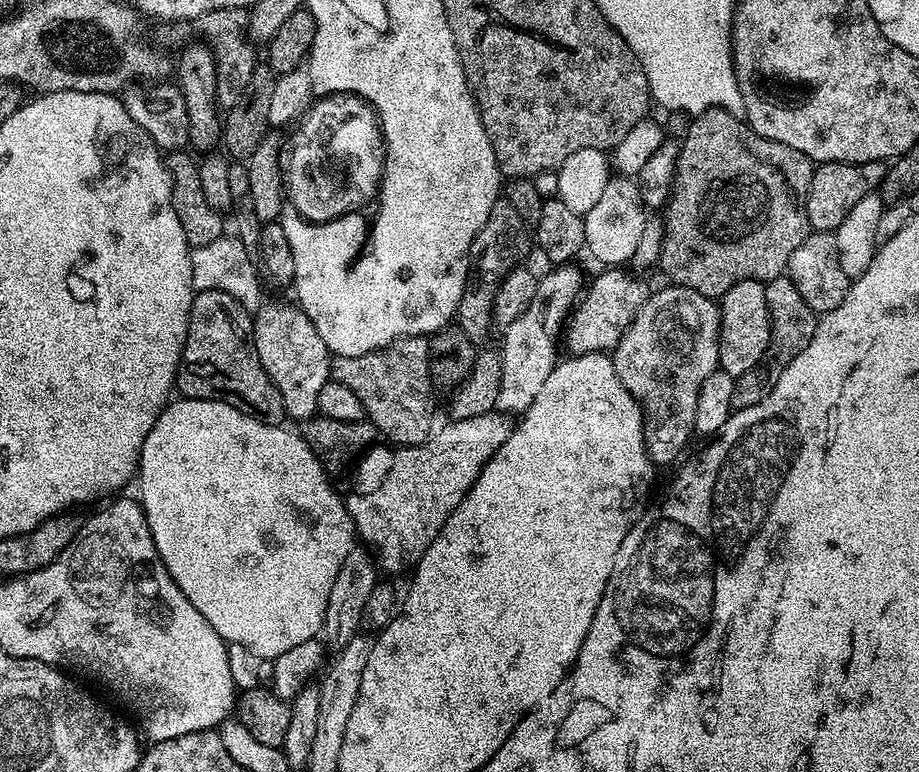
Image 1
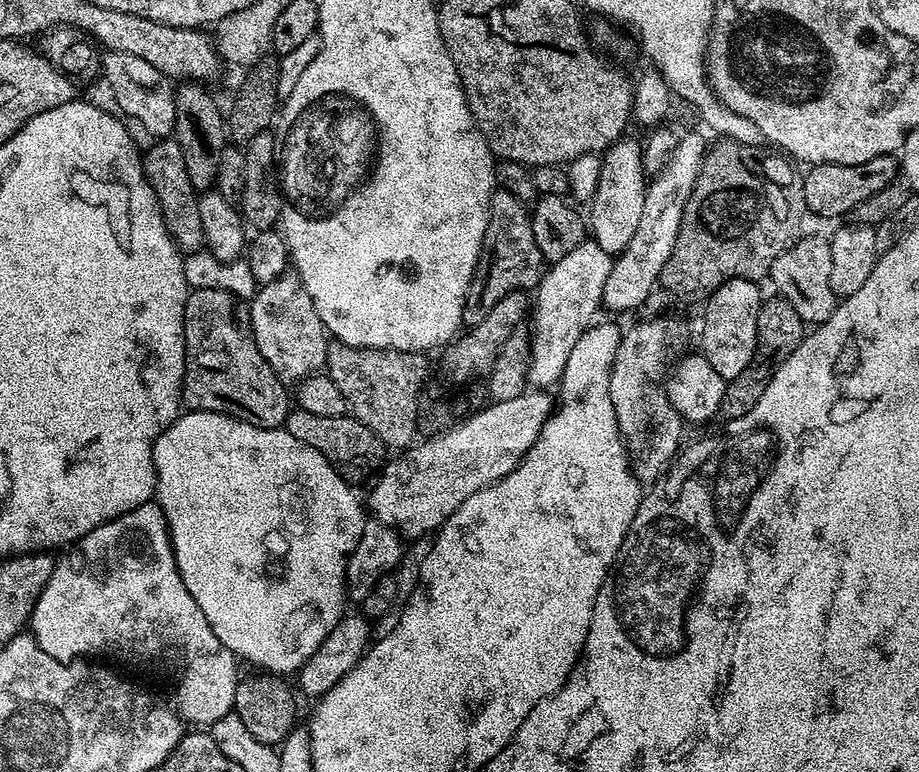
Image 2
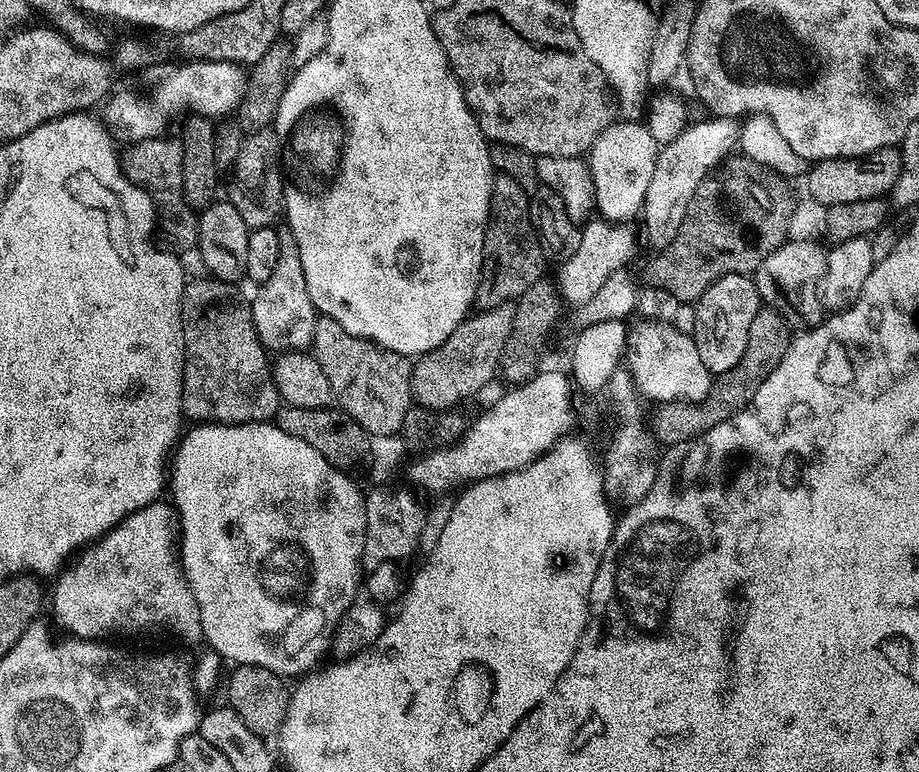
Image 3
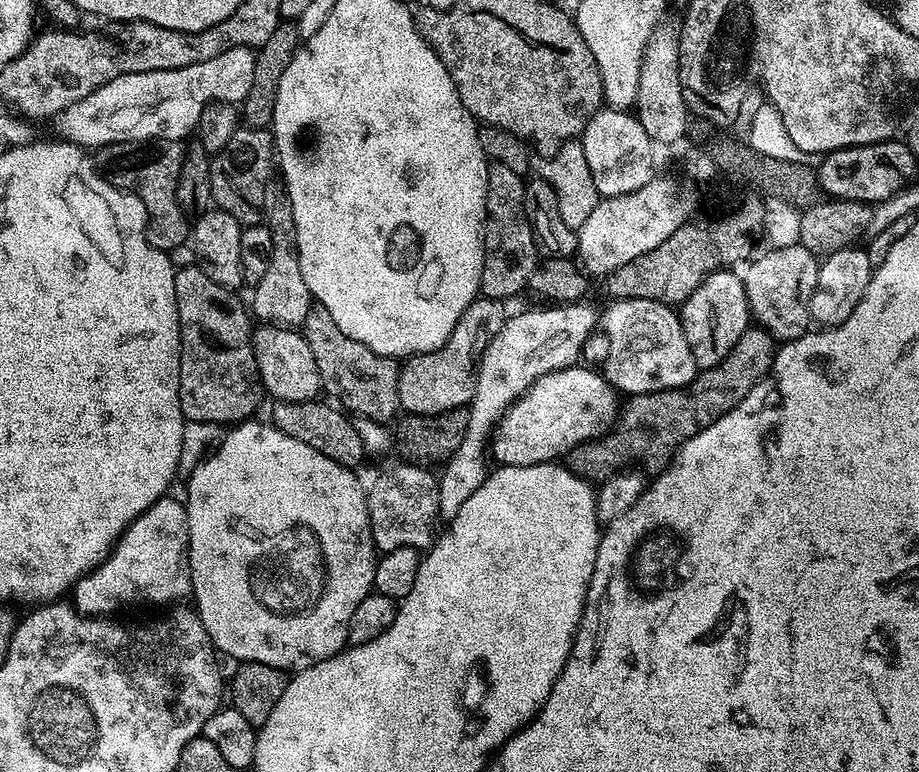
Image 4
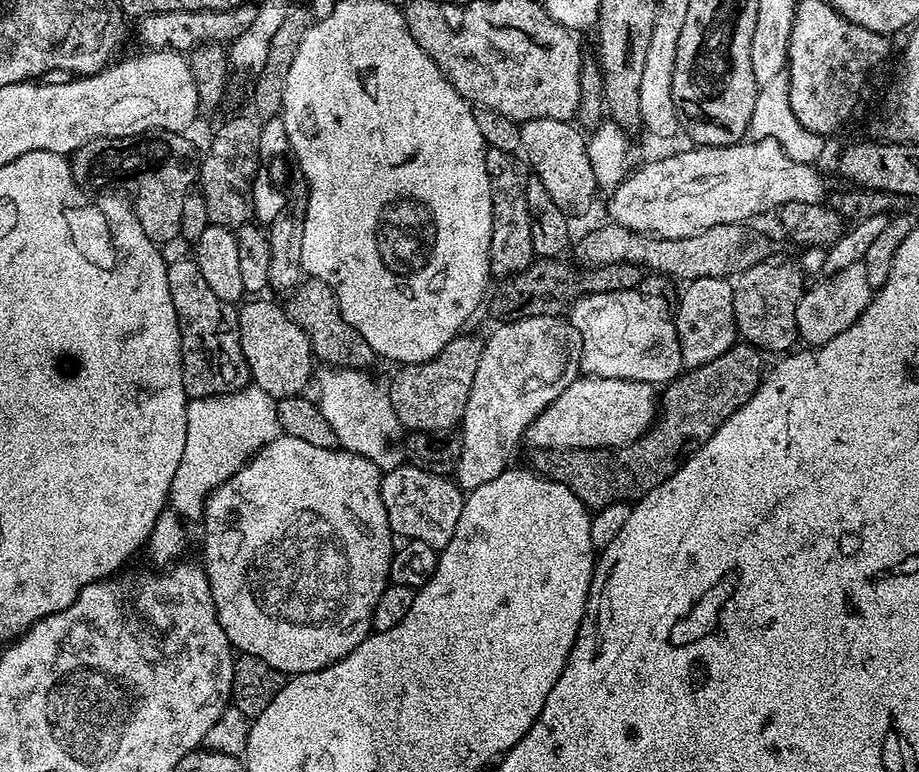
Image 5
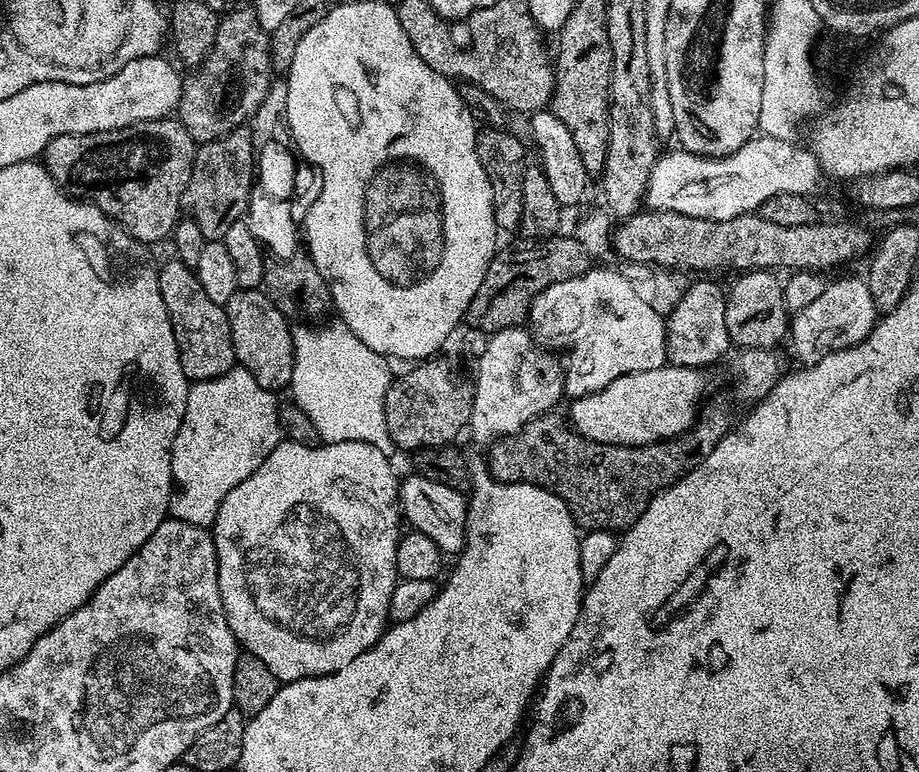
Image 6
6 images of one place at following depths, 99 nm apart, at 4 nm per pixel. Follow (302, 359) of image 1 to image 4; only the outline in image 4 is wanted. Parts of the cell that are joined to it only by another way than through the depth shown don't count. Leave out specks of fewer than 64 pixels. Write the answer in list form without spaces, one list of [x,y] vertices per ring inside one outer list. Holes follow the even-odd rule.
[[[281,206],[271,212],[272,209],[267,213],[266,223],[270,238],[274,238],[274,250],[270,253],[270,267],[266,269],[262,282],[258,282],[251,289],[250,308],[257,321],[281,326],[300,326],[313,311],[314,301],[306,282],[302,279],[302,266],[298,262],[294,214],[287,206]]]

